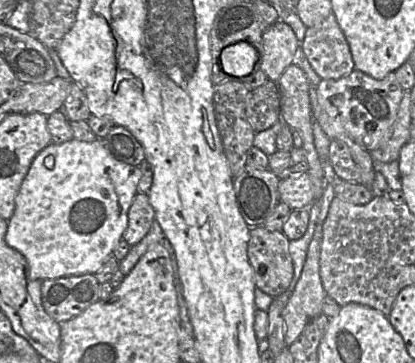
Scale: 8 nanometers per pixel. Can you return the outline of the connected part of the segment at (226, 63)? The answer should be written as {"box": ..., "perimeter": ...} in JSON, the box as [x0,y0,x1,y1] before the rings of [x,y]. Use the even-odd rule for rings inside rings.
{"box":[221,41,257,77],"perimeter":[[[241,41],[222,50],[221,66],[230,76],[245,77],[252,73],[257,58],[257,50],[250,43]]]}

